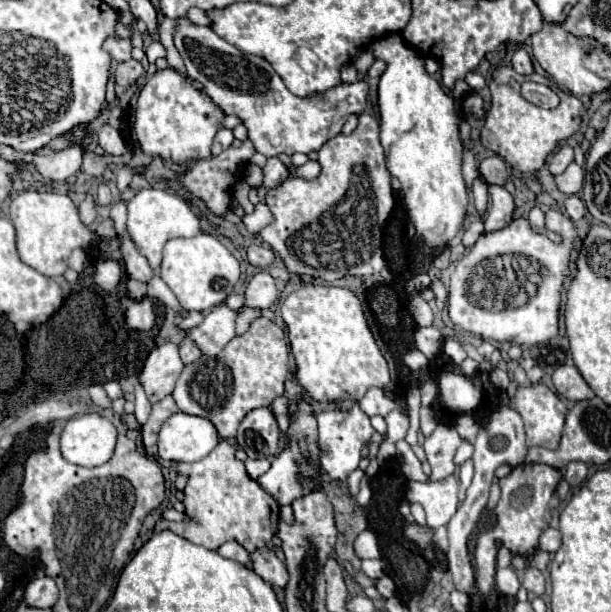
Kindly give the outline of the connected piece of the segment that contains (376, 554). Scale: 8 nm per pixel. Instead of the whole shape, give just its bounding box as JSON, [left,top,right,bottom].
[353,529,381,559]

